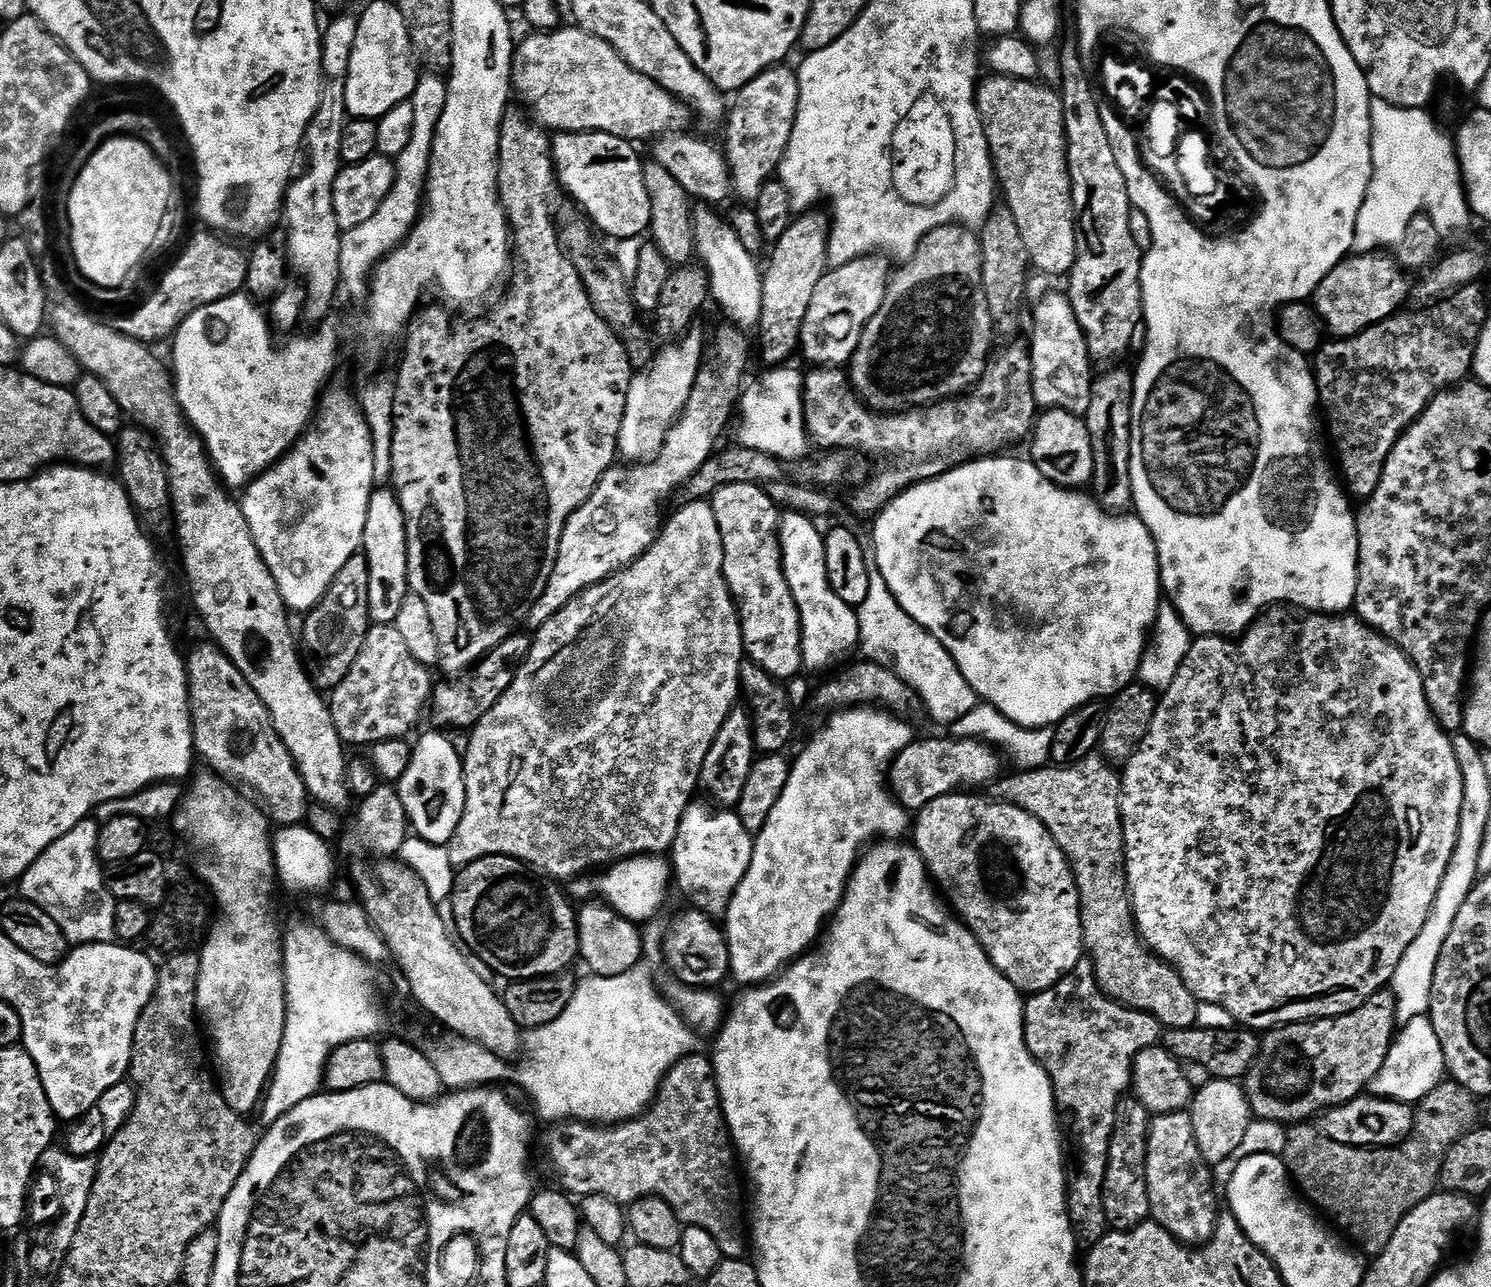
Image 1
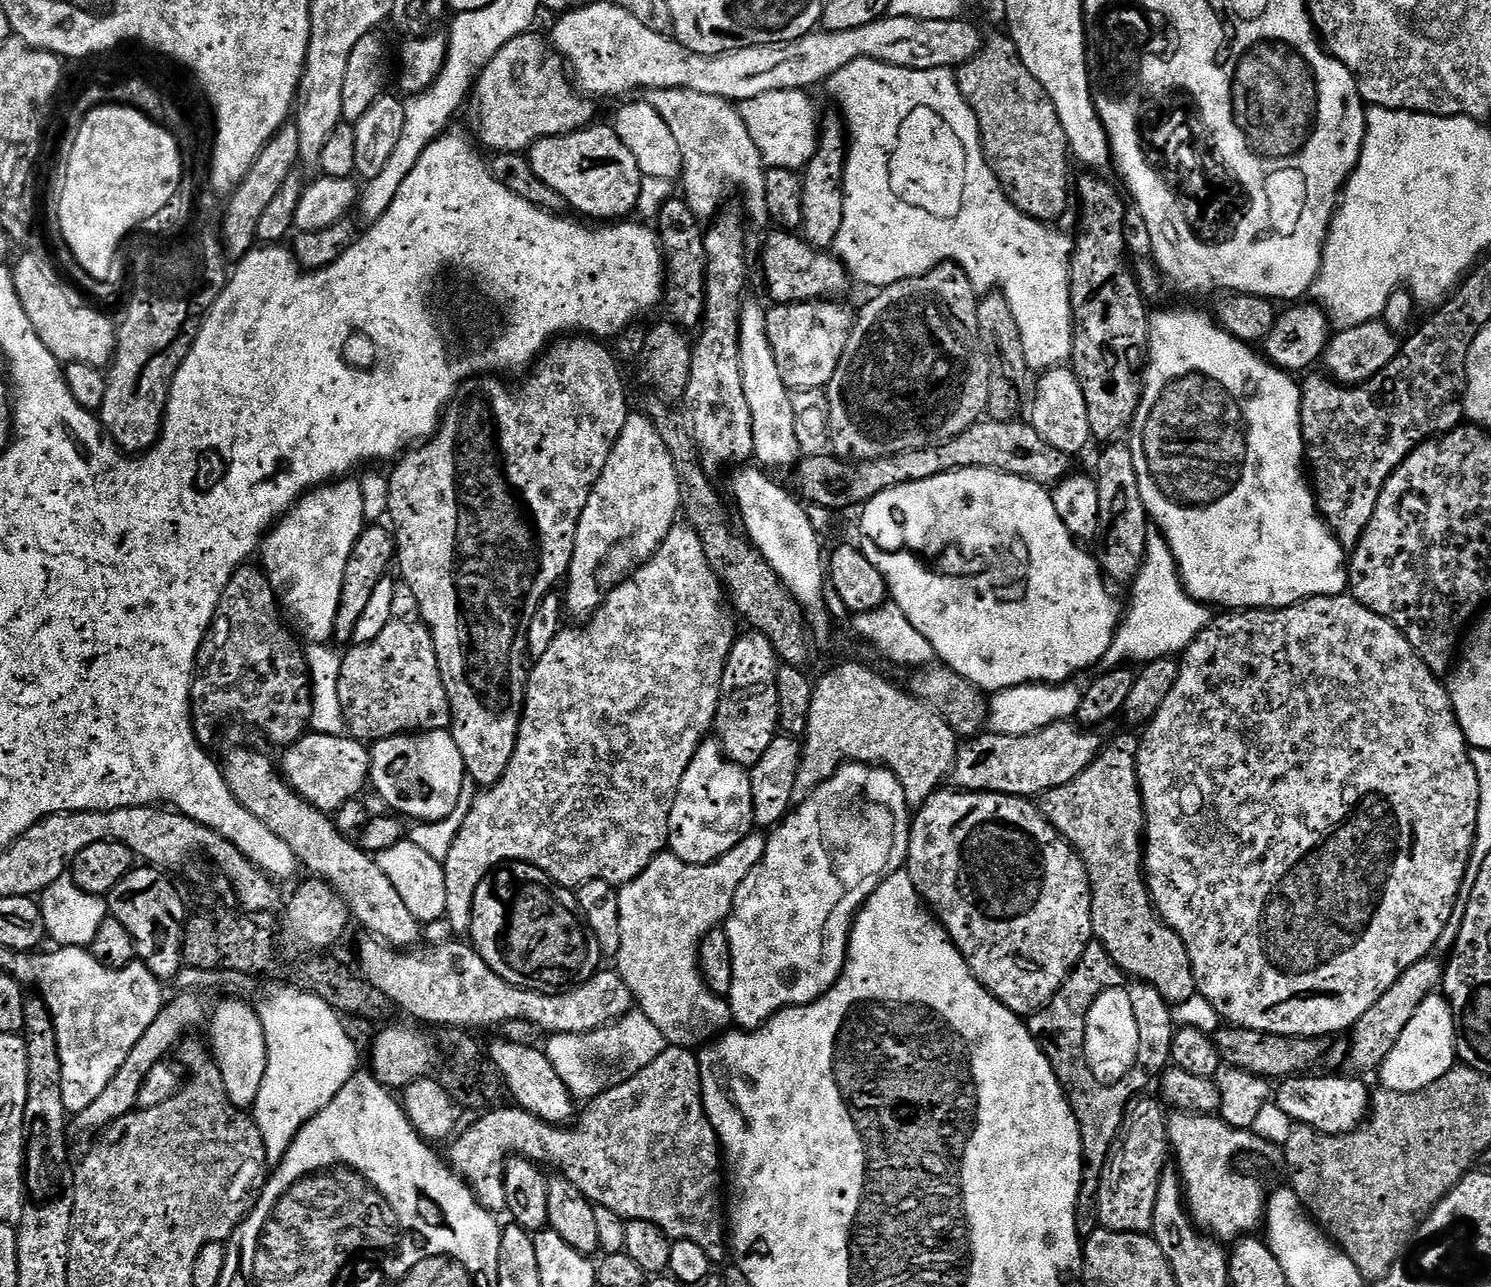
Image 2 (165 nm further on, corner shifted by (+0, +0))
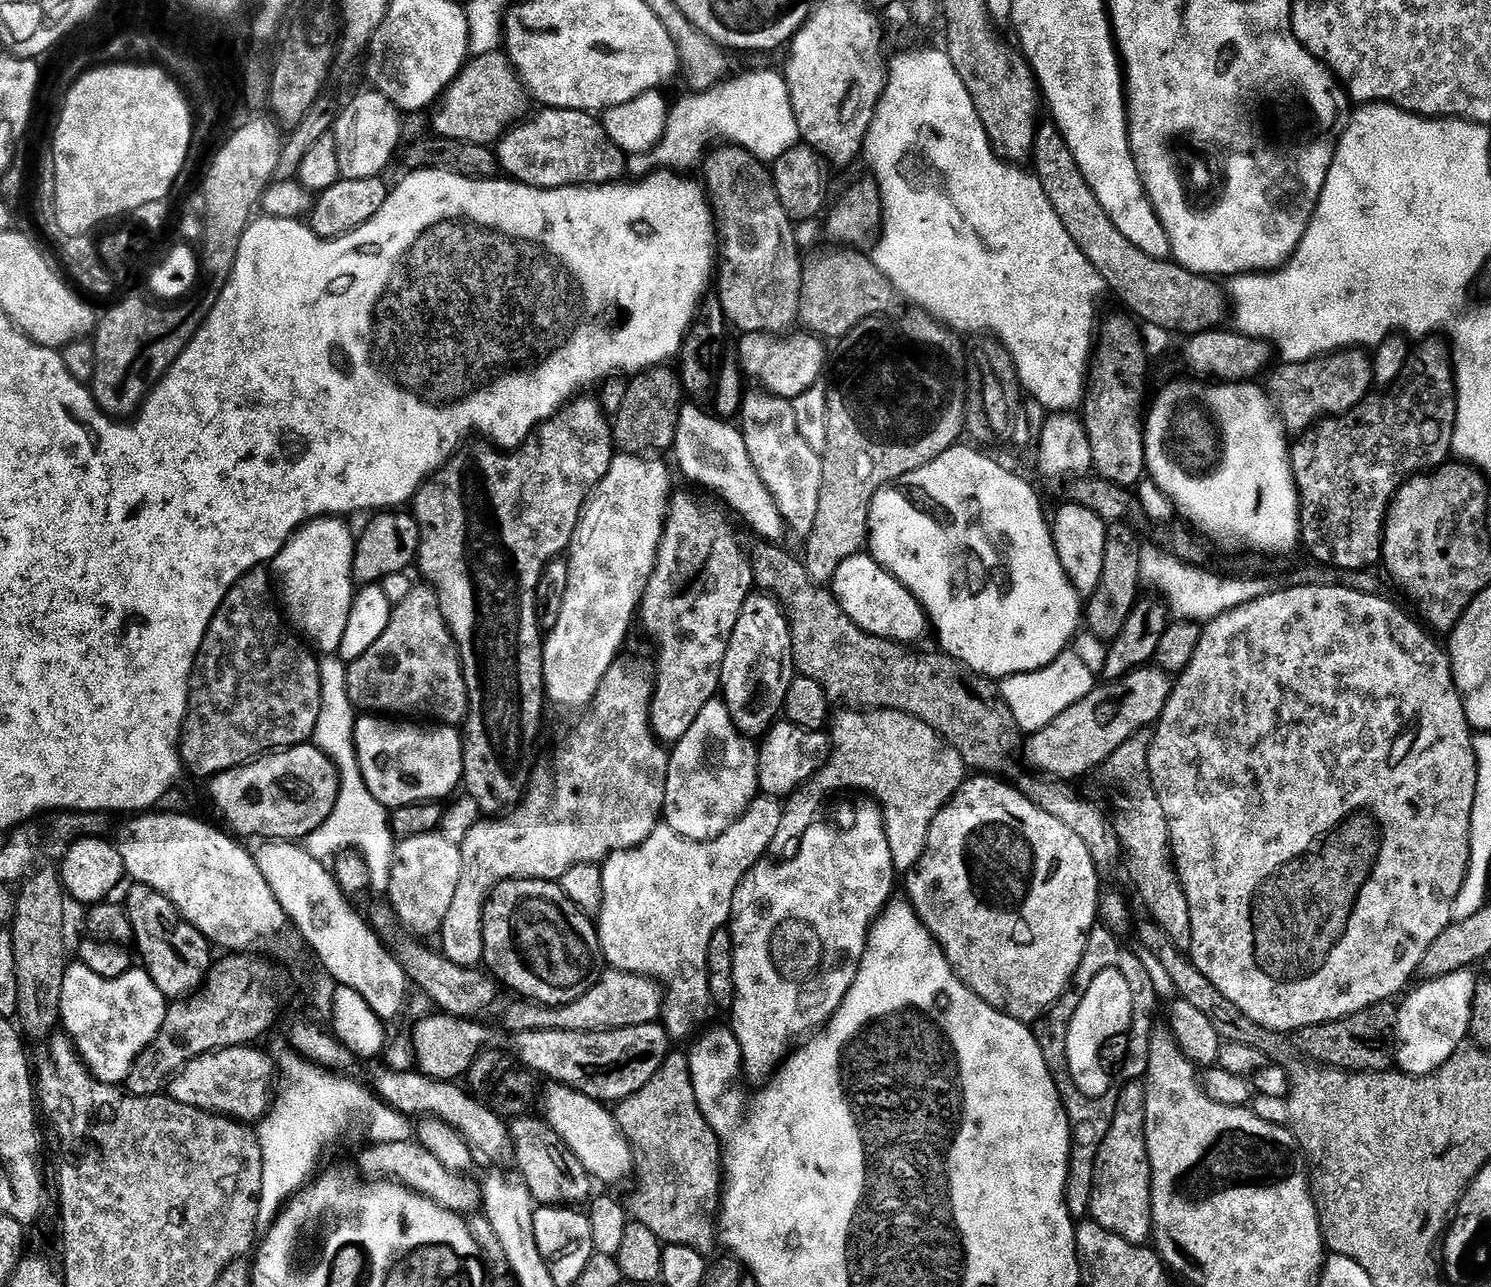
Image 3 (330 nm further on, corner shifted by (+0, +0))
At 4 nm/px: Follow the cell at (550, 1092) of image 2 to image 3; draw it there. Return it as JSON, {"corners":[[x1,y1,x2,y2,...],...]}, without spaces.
{"corners":[[563,1086,553,1087,553,1092,548,1096,548,1113,546,1119,551,1128,574,1150,578,1162,586,1166,586,1170,592,1175,593,1181,604,1184,620,1184,628,1175,633,1175,634,1161,632,1158,632,1148,625,1138,623,1130,618,1126,615,1115,599,1100,590,1098,581,1092,575,1092,573,1088]]}

